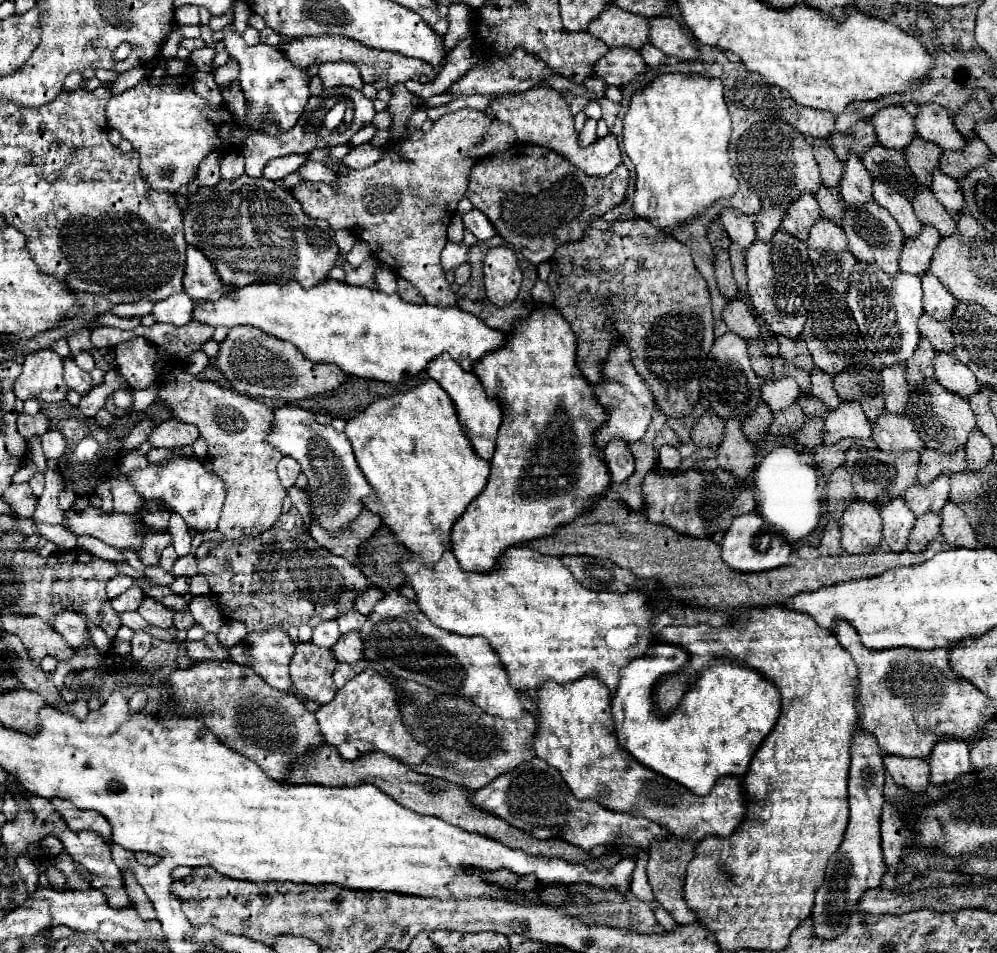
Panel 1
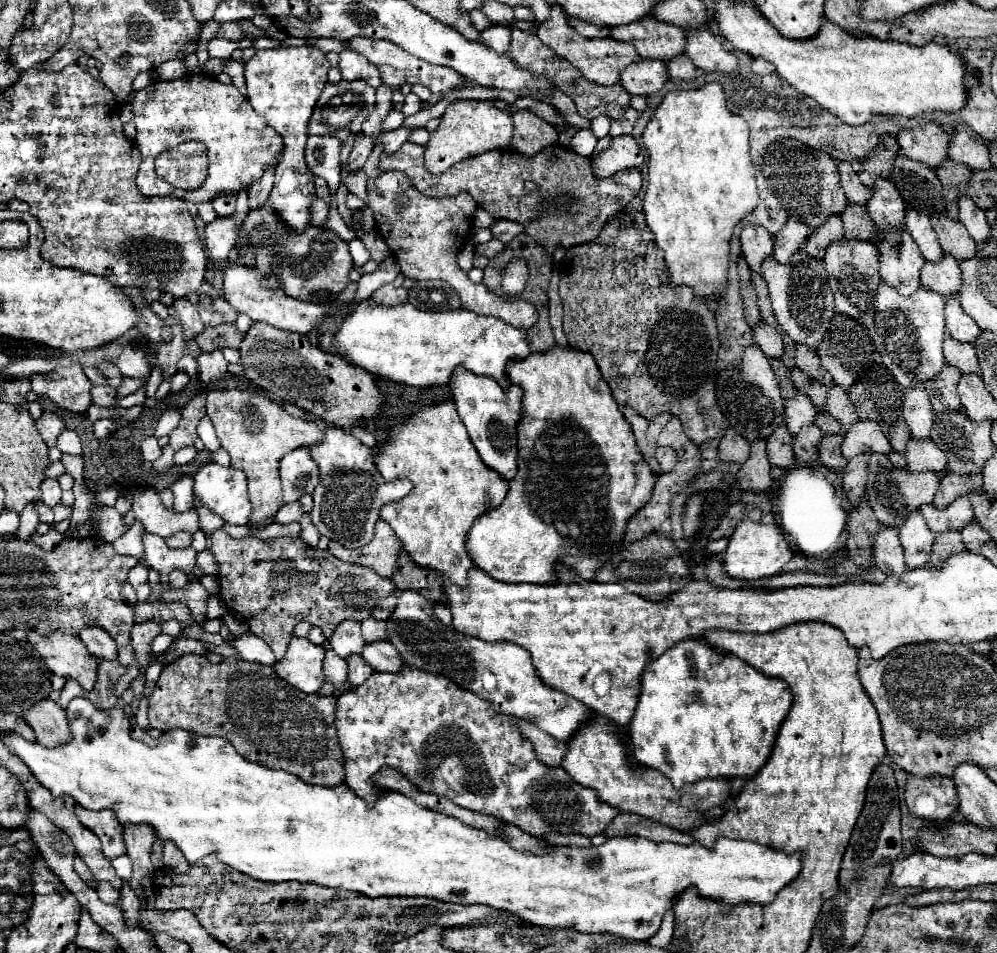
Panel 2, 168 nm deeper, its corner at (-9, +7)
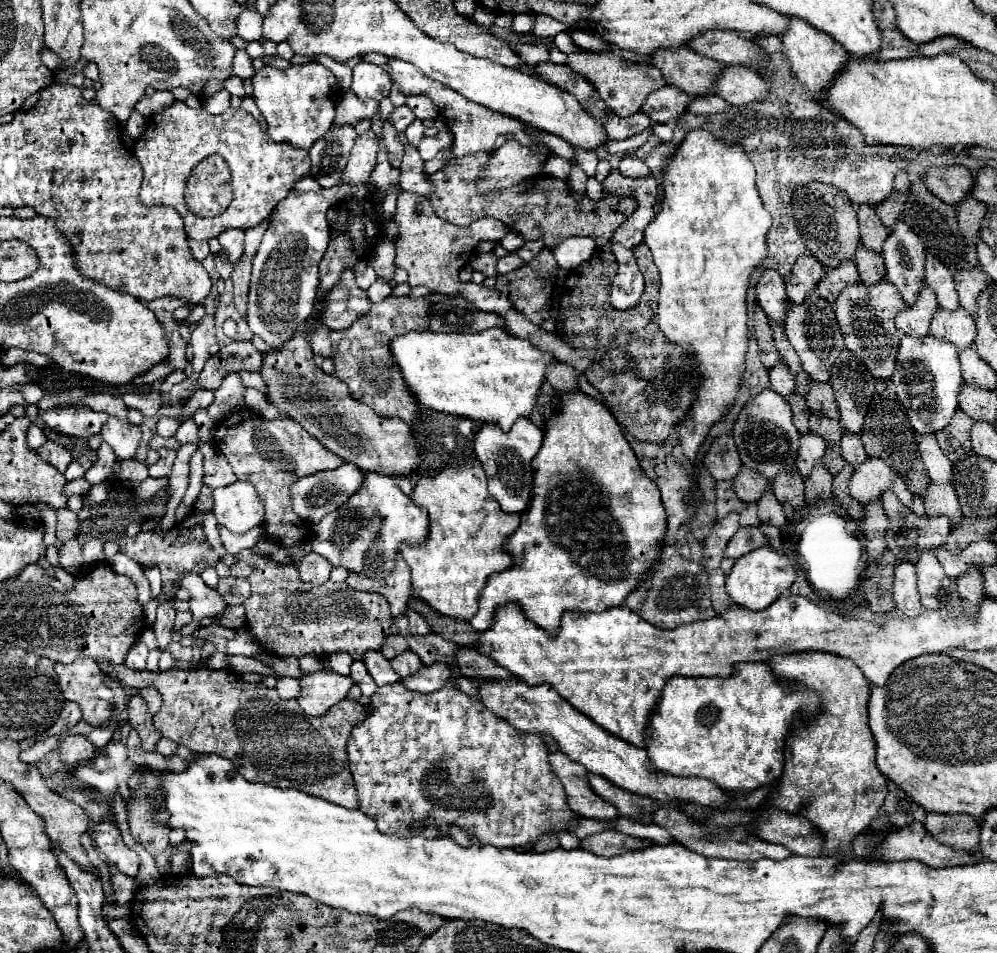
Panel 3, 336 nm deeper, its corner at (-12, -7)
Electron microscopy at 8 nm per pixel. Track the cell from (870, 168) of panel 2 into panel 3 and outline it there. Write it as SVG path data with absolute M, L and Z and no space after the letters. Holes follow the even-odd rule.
M892 192L892 196L888 196L888 200L876 204L876 214L880 216L880 220L884 222L886 228L892 228L894 222L900 218L902 212L902 204L906 202L906 196L902 192Z

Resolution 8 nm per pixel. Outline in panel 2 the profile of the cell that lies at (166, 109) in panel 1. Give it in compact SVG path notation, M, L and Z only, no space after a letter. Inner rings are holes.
M187 74L173 82L155 82L131 96L133 122L137 126L135 144L141 152L137 190L143 196L177 196L187 202L211 202L221 194L237 194L259 180L269 166L283 158L283 138L253 110L249 100L233 86L225 86L211 76ZM183 142L205 142L209 150L209 178L195 192L179 190L155 174L155 158Z

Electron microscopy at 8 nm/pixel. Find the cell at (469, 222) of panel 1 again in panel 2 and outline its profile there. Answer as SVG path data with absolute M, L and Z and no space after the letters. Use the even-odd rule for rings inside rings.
M497 220L493 226L491 226L491 232L497 240L509 244L515 236L519 236L523 232L523 226L517 224L517 222L505 222L505 220Z

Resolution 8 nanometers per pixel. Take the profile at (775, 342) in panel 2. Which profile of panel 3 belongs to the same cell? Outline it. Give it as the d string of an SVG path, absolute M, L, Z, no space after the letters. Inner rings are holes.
M780 360L780 364L776 364L776 368L770 370L770 388L780 392L782 396L794 392L794 376L784 360Z

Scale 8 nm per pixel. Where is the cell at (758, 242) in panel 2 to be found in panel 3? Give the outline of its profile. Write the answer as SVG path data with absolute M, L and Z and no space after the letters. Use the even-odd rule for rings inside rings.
M764 268L762 276L756 284L756 298L770 320L784 322L786 288L784 288L784 280L778 272L772 272L772 268Z

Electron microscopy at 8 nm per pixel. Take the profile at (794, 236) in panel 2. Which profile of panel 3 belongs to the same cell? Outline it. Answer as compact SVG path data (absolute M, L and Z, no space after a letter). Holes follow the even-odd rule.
M808 254L798 256L790 276L784 278L788 300L802 302L806 294L814 288L814 284L824 276L824 272L826 272L824 266L814 256L808 256Z

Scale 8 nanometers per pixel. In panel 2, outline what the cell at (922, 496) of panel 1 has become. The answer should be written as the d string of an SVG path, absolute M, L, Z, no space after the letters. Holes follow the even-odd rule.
M959 498L957 502L953 502L953 506L945 510L935 510L935 506L923 506L921 514L929 530L935 534L943 534L949 530L963 530L975 520L973 508L967 498Z

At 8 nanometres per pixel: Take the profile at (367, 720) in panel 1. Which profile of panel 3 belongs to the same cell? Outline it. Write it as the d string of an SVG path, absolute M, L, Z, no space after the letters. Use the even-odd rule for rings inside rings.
M448 682L446 686L442 686L440 690L436 692L430 692L430 694L422 694L422 692L412 692L412 690L406 690L402 684L388 684L388 686L382 686L374 692L374 696L370 696L370 702L366 706L368 714L366 718L356 724L356 728L352 728L350 732L350 738L348 738L348 762L350 762L350 770L352 770L352 776L354 776L354 784L356 784L356 792L358 792L358 798L360 798L360 810L366 814L366 816L372 816L378 824L378 830L384 832L384 834L398 834L398 836L406 836L408 832L408 826L416 820L424 820L428 826L434 826L436 832L440 834L450 834L456 838L456 842L460 844L468 844L464 832L472 832L476 834L482 844L492 844L492 846L498 846L498 848L520 848L528 842L536 842L538 838L542 838L544 834L560 834L560 832L570 832L570 822L578 820L580 816L576 812L572 812L568 808L568 804L564 802L564 788L560 786L558 782L558 776L550 770L550 764L548 764L548 748L546 744L542 742L540 736L536 734L522 734L518 732L508 720L492 714L490 710L486 710L486 706L476 698L476 696L468 696L464 694L462 690L458 690L458 686L454 686L452 682Z

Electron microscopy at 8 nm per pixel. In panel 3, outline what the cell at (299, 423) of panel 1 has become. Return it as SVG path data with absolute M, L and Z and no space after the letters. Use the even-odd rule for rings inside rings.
M362 472L362 476L360 490L336 512L330 512L312 526L312 548L332 566L344 566L346 570L378 578L392 570L400 544L422 544L426 540L428 512L416 506L410 496L396 486L392 476L380 472Z

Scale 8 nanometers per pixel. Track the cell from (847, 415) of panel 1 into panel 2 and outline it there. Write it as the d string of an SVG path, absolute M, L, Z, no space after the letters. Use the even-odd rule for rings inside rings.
M857 422L851 426L851 430L845 434L845 442L841 446L841 452L847 460L853 460L859 454L865 452L877 452L877 454L891 454L893 448L889 440L885 438L881 426L877 422Z

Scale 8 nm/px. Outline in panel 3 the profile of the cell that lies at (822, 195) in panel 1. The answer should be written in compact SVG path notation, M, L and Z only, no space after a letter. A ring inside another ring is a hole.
M860 246L856 250L856 256L854 256L854 262L856 262L856 268L858 268L858 274L860 278L864 280L864 284L874 284L878 280L882 280L886 276L886 270L884 270L884 258L870 250L870 248L864 248Z

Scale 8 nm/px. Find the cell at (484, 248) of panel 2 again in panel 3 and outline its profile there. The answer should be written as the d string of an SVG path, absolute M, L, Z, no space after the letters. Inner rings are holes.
M510 252L508 256L504 256L504 258L498 258L498 264L496 264L496 270L498 270L498 274L508 274L508 272L512 272L512 270L516 270L516 268L520 268L524 262L514 254L514 252Z

